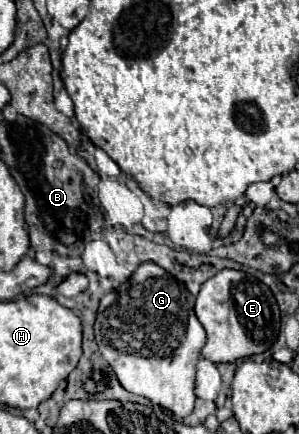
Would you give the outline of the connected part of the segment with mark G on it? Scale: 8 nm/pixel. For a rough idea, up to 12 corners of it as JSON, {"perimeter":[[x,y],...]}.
{"perimeter":[[152,262],[100,300],[118,382],[184,418],[206,332]]}

